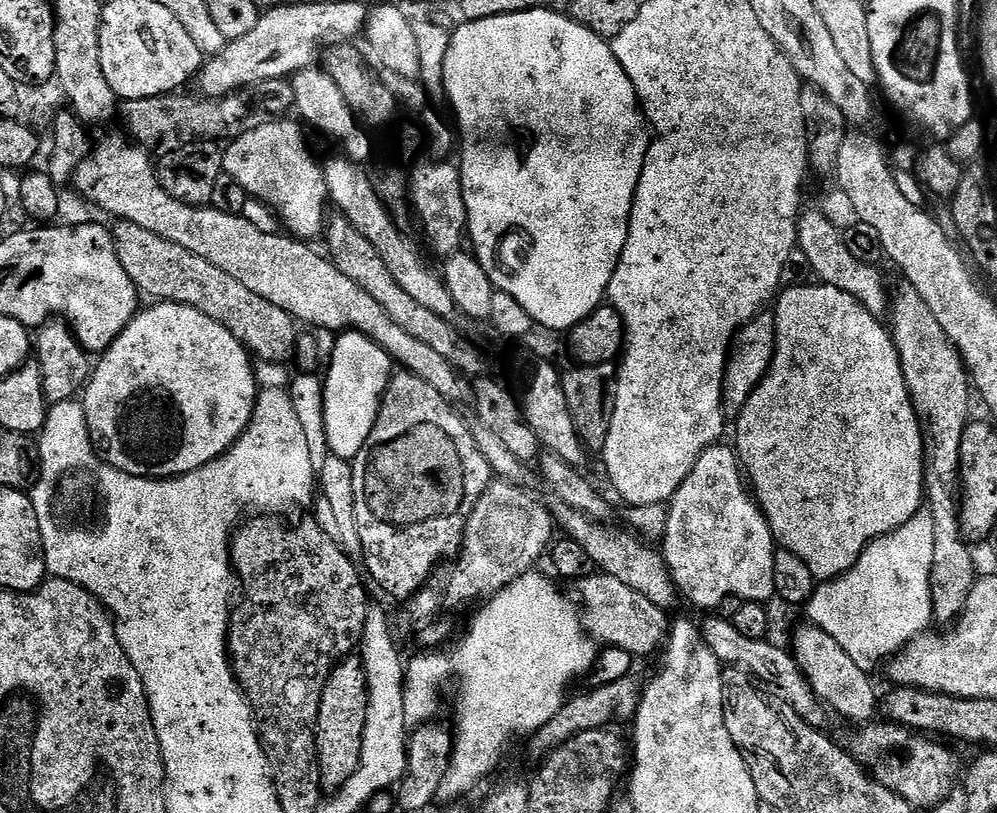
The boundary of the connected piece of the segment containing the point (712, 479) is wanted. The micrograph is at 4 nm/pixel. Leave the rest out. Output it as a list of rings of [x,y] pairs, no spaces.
[[[720,442],[713,444],[696,459],[690,474],[666,505],[668,521],[664,524],[662,537],[664,565],[672,576],[677,593],[683,599],[685,596],[696,608],[716,608],[725,603],[722,599],[722,570],[772,570],[772,560],[778,551],[768,520],[746,483],[735,451],[722,445]]]

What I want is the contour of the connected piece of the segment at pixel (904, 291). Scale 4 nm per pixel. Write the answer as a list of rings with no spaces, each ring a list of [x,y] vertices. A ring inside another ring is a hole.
[[[900,282],[900,285],[896,288],[896,293],[893,296],[891,293],[890,312],[891,308],[890,335],[893,345],[896,347],[896,354],[900,359],[900,369],[904,375],[904,381],[908,387],[916,417],[920,420],[920,430],[924,434],[924,498],[926,511],[931,514],[934,522],[934,566],[930,578],[932,615],[937,625],[940,623],[948,626],[964,611],[970,590],[976,585],[978,579],[976,564],[972,561],[971,550],[968,549],[971,547],[965,541],[958,515],[958,485],[962,480],[960,443],[966,440],[966,429],[970,423],[970,417],[968,417],[970,377],[959,352],[948,341],[946,330],[942,330],[942,326],[938,326],[938,318],[934,318],[930,306],[926,306],[922,294],[918,294],[918,290],[914,290],[912,284]]]

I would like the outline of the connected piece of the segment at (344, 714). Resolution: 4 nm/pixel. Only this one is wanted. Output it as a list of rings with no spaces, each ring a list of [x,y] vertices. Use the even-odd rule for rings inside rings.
[[[345,658],[336,665],[324,687],[320,709],[316,719],[316,761],[320,763],[320,783],[325,789],[339,790],[358,770],[362,758],[362,734],[366,730],[366,706],[368,705],[368,683],[364,661]]]

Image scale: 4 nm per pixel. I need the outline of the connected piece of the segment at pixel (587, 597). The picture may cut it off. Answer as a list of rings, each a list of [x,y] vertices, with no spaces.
[[[593,574],[582,582],[582,628],[597,645],[621,648],[634,658],[648,656],[661,647],[666,636],[665,613],[630,586],[618,582],[613,576]]]

